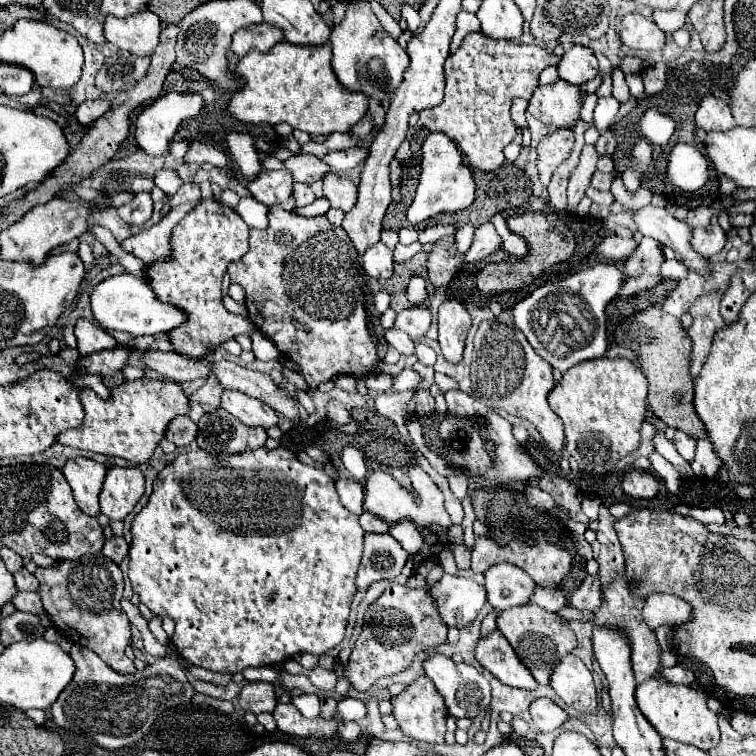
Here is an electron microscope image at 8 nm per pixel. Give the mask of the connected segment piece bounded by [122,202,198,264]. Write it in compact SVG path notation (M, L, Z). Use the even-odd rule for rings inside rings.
M188 202L188 204L180 204L178 208L170 210L156 226L152 226L150 230L144 230L140 234L134 234L130 238L126 238L122 242L122 248L130 254L134 254L136 258L140 258L142 262L150 264L156 260L168 260L170 258L170 244L168 244L168 236L172 232L172 228L178 224L178 220L182 220L186 216L188 210L192 210L198 202Z

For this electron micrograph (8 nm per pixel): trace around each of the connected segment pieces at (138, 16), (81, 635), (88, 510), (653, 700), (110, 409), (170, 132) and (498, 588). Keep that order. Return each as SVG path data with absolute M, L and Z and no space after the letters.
M140 10L126 18L108 16L104 22L104 38L116 44L120 50L128 50L136 56L152 56L158 46L162 22L156 14Z
M86 554L78 560L62 560L54 568L38 568L34 576L40 582L38 594L52 624L76 644L96 652L114 672L134 674L134 662L124 654L132 644L132 630L126 614L120 610L124 592L122 570L104 554Z
M78 456L78 458L70 458L64 464L62 474L66 476L74 492L74 500L78 508L88 516L98 516L100 514L98 494L106 476L106 466Z
M646 680L636 688L636 702L646 720L656 728L662 738L672 738L682 744L696 746L704 752L712 750L720 740L720 730L716 722L716 714L712 714L706 706L706 694L696 692L682 684L656 684L656 680Z
M138 378L134 382L126 380L118 388L110 388L110 398L100 398L94 390L82 388L80 400L86 412L84 422L78 432L72 428L58 434L58 444L118 456L132 464L148 464L156 446L164 438L170 420L190 414L190 402L180 384L152 378Z
M168 92L146 106L136 118L136 142L140 148L158 158L168 152L168 144L178 132L182 120L192 118L202 108L200 94L180 94Z
M496 564L486 574L488 602L496 610L508 610L512 606L526 606L536 590L534 580L514 564Z

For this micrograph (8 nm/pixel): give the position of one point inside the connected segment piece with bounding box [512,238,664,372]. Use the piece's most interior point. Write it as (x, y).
(564, 322)

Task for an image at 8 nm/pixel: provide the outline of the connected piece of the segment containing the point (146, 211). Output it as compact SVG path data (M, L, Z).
M148 192L136 194L136 198L130 204L118 208L118 214L128 224L144 224L152 216L152 200L150 200L150 194Z

